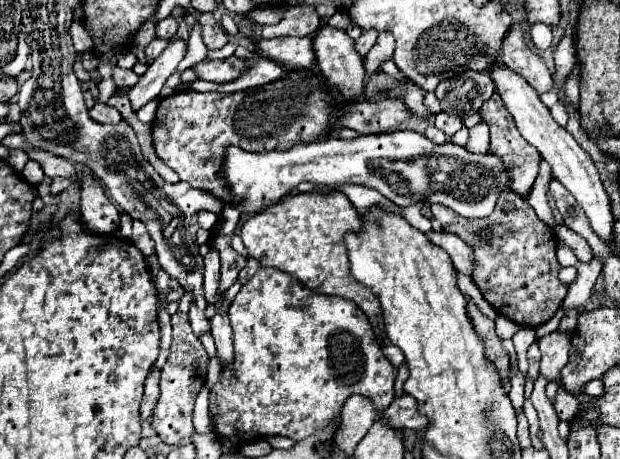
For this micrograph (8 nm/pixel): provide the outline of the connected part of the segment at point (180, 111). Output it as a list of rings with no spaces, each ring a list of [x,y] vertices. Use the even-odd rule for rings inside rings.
[[[296,70],[284,74],[276,82],[240,94],[202,94],[184,90],[160,100],[152,126],[152,144],[156,154],[180,176],[180,180],[228,202],[228,186],[220,182],[220,162],[224,162],[224,150],[228,146],[240,146],[248,152],[268,152],[316,142],[318,136],[330,134],[336,122],[338,112],[332,100],[342,100],[342,96],[326,88],[324,78],[312,70]],[[206,156],[212,160],[202,164]]]

